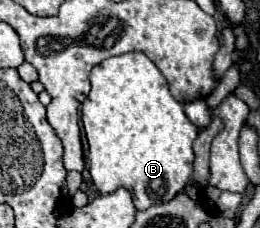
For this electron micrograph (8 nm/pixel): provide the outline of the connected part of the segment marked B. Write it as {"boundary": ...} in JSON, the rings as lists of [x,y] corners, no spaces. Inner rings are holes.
{"boundary":[[[144,52],[112,56],[92,68],[90,84],[92,90],[82,102],[82,124],[88,138],[88,170],[98,192],[108,194],[124,186],[132,192],[138,210],[170,202],[192,176],[192,142],[198,136],[198,128],[186,118],[184,106],[172,98],[158,66]]]}

